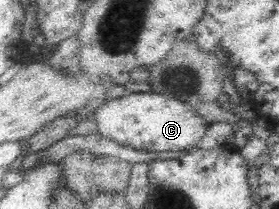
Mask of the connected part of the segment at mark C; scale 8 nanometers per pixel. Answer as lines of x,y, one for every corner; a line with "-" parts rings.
155,92
130,93
96,104
93,117
97,121
96,134
115,142
147,152
158,152
165,156
185,151
189,146
198,144
208,130
210,122
195,112
189,103
177,98
167,98

